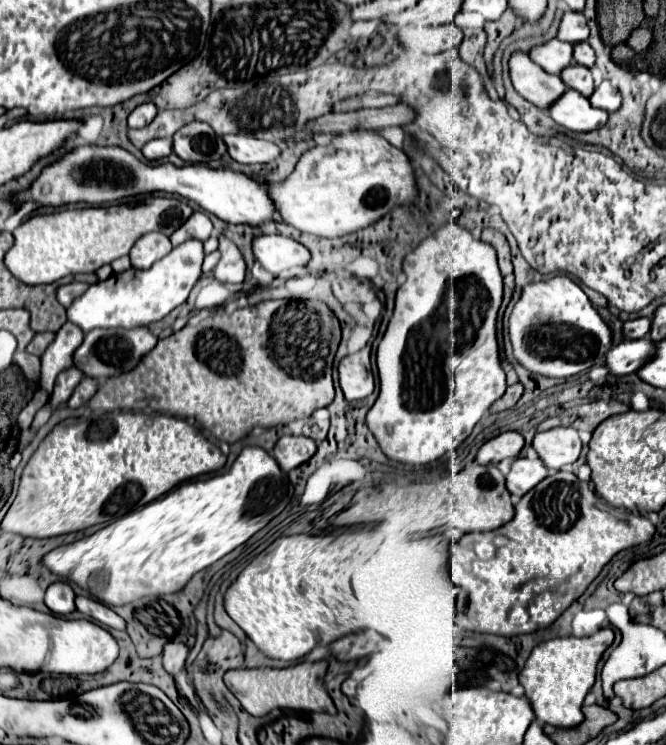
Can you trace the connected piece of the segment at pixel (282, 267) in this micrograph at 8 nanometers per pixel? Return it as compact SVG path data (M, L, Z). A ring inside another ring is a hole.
M260 235L254 239L252 249L260 265L272 275L304 267L310 261L310 251L302 243L284 235Z

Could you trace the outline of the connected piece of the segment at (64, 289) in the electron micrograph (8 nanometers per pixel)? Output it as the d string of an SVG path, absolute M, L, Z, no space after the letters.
M68 283L68 285L62 285L58 289L58 301L68 307L76 297L80 297L90 285L88 283Z

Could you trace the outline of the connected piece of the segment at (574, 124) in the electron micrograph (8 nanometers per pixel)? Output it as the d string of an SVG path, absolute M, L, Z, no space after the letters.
M566 89L564 97L552 105L548 115L570 131L592 131L608 121L608 113L604 109L594 109L584 95L576 93L576 89Z

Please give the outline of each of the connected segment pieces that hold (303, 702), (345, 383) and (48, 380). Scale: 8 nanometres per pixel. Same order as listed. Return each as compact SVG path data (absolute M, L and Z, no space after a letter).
M304 661L294 667L270 668L260 667L254 669L232 669L224 675L228 689L238 697L242 707L254 715L262 717L272 709L296 709L296 711L326 711L336 713L332 699L324 689L324 675L328 671L328 661Z
M370 347L346 355L338 365L338 373L340 387L348 401L368 397L374 391L374 377L370 369Z
M70 321L64 327L60 327L60 331L56 333L56 339L50 343L50 347L40 357L42 359L42 381L40 381L40 385L44 391L52 393L58 373L72 365L74 351L80 347L82 339L84 339L84 331L80 331L80 327L72 325Z

